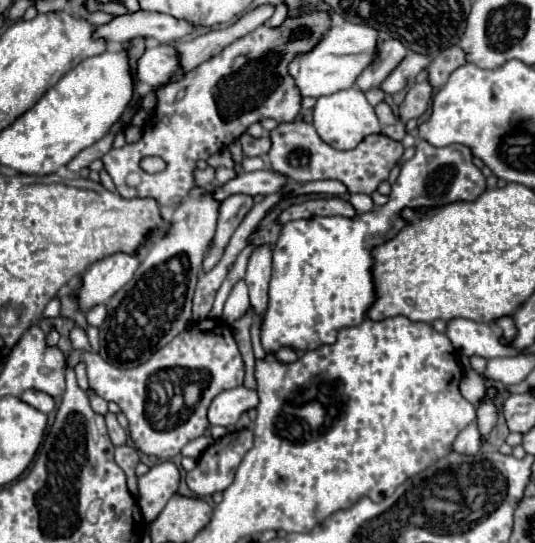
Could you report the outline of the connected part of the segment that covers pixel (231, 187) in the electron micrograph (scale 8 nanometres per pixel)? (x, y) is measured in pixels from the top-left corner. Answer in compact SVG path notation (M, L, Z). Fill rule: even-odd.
M252 171L252 173L240 173L234 179L222 183L222 185L214 185L214 189L210 191L210 195L216 201L224 201L230 195L236 193L244 193L244 195L272 195L278 193L284 185L288 183L286 177L282 177L280 173L274 171Z

